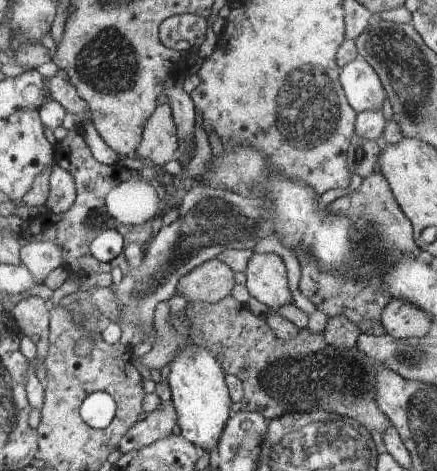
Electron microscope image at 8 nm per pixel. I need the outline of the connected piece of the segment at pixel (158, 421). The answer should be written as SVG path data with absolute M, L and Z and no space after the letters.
M172 398L151 411L142 421L138 421L120 441L122 454L140 451L157 440L172 435L178 424L178 411Z

